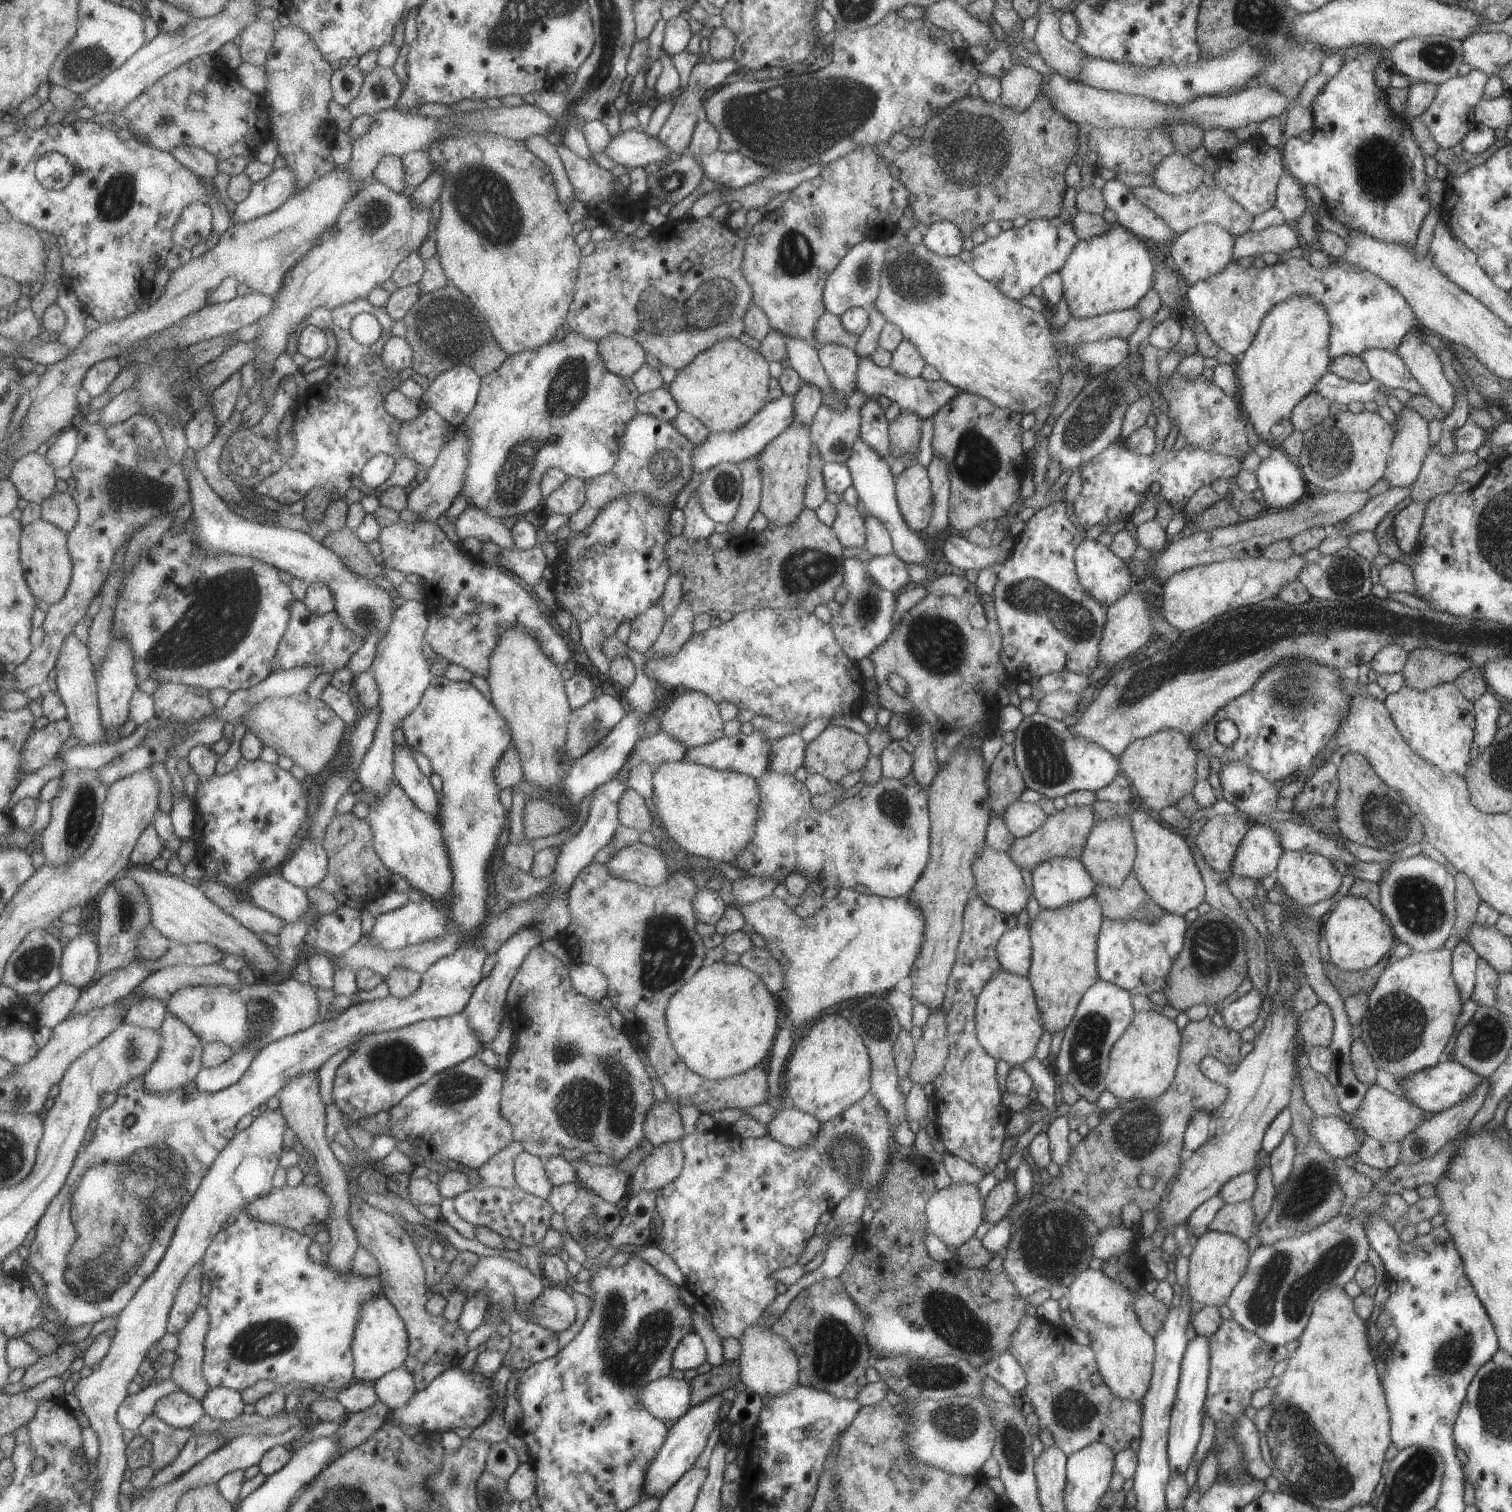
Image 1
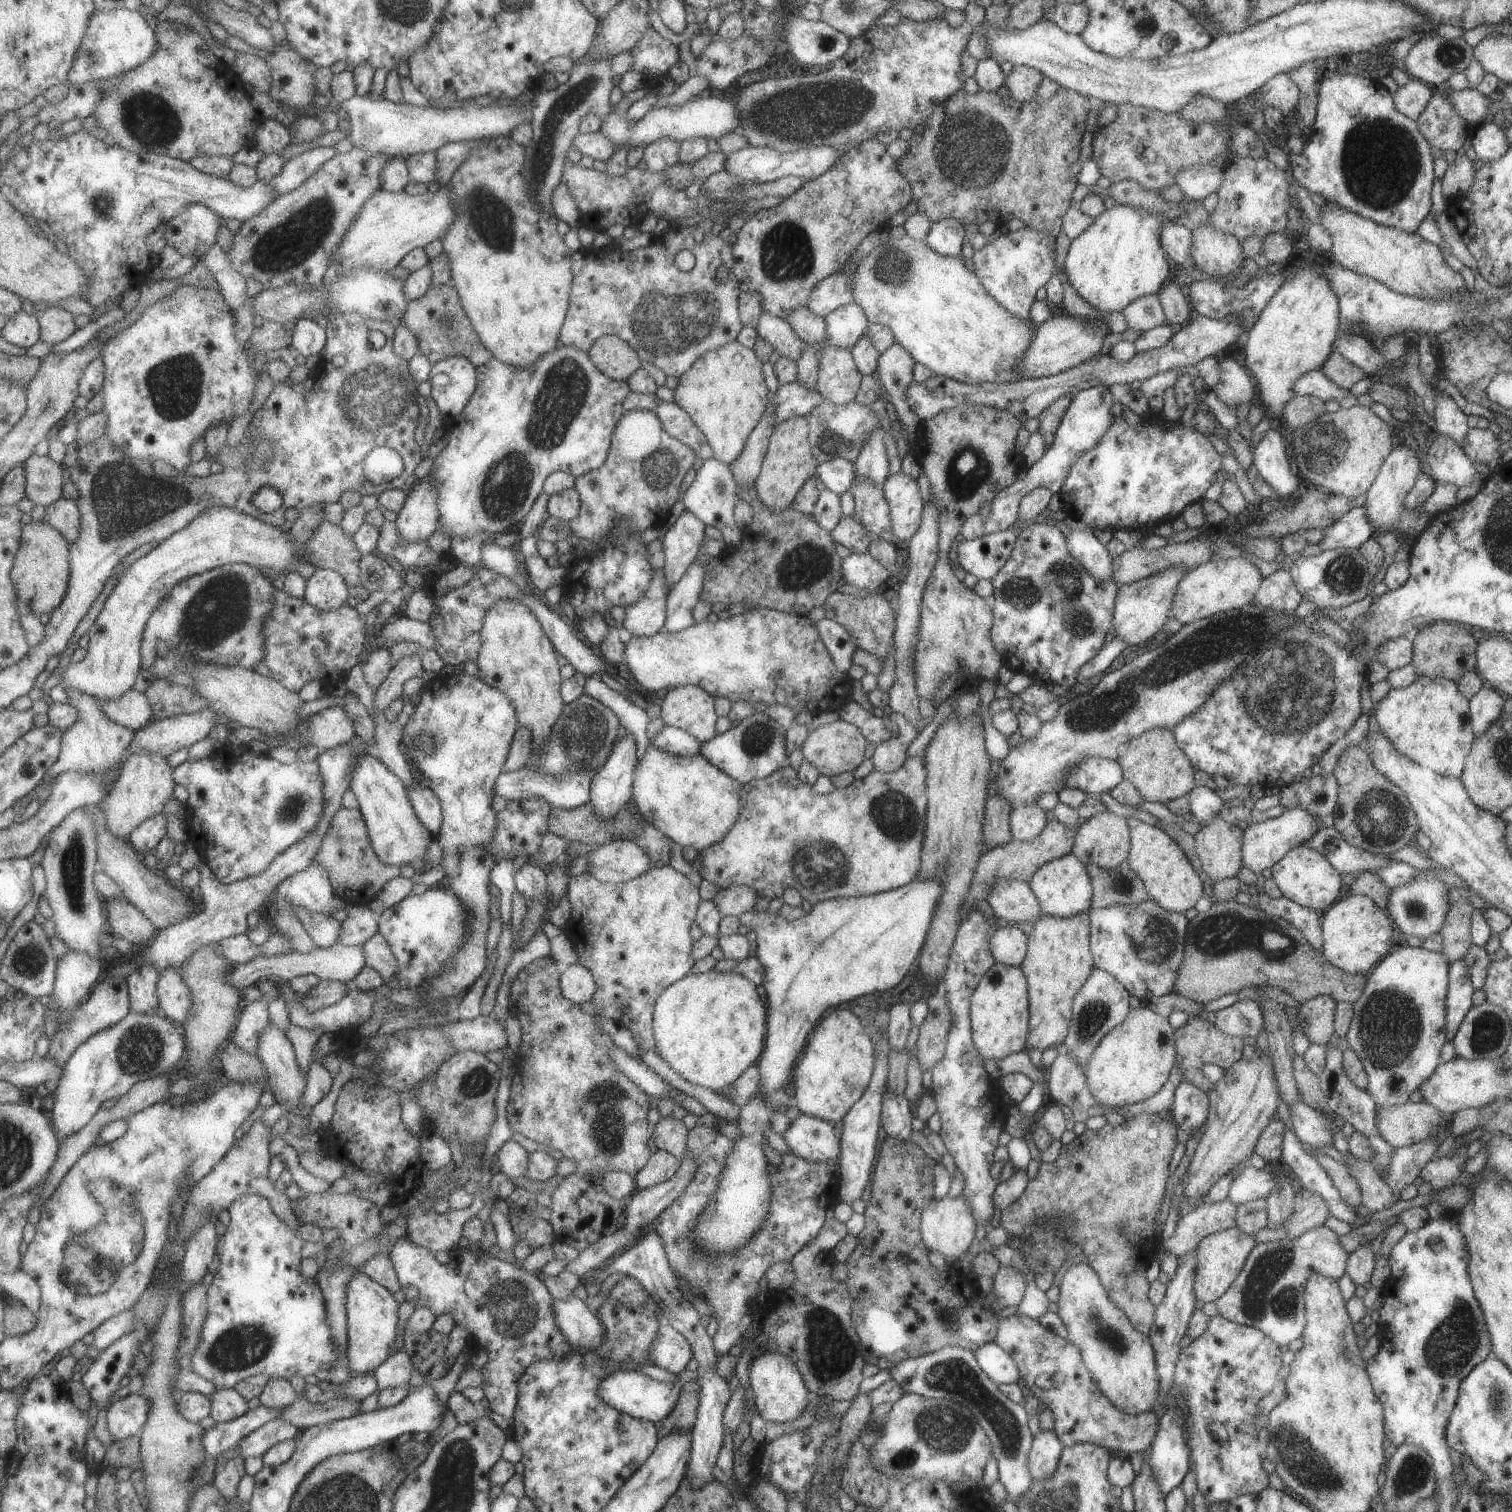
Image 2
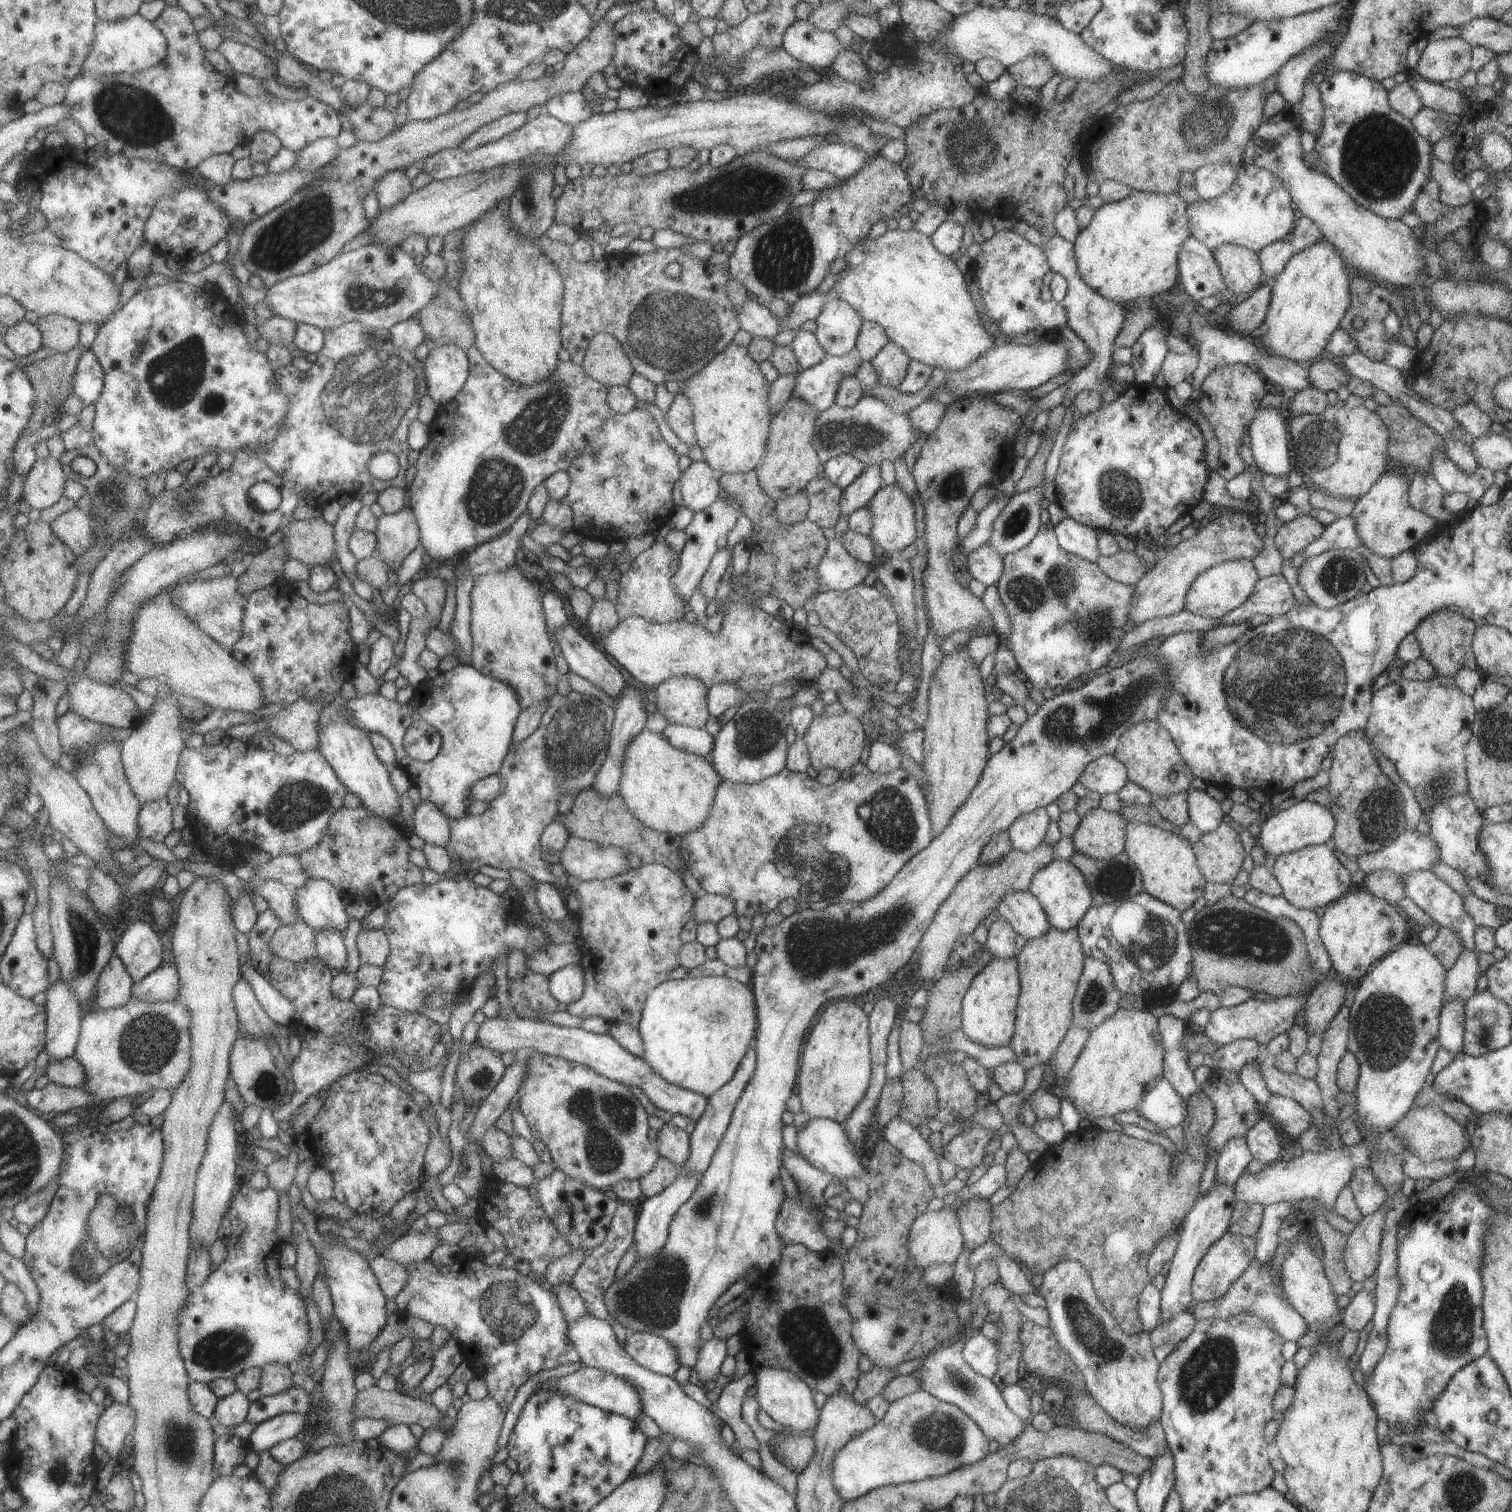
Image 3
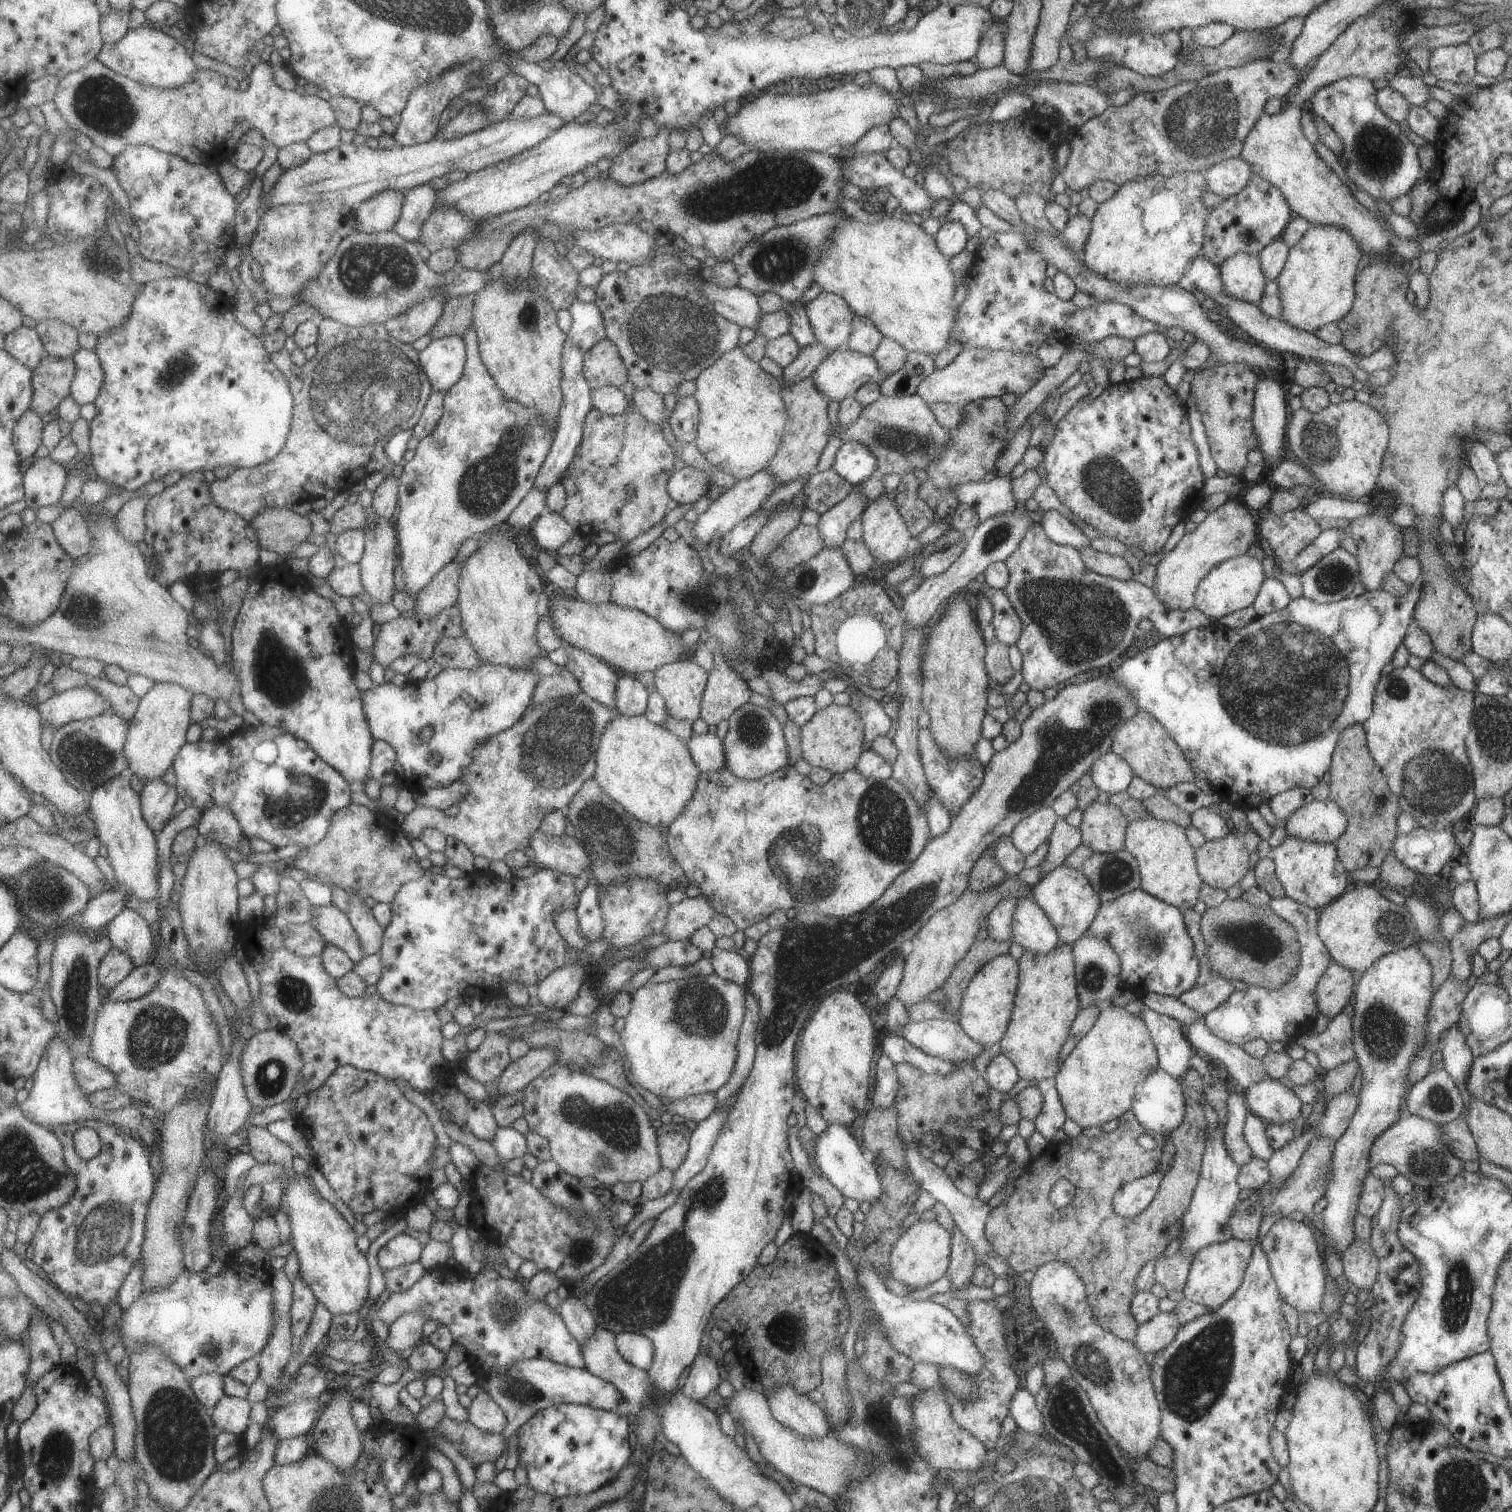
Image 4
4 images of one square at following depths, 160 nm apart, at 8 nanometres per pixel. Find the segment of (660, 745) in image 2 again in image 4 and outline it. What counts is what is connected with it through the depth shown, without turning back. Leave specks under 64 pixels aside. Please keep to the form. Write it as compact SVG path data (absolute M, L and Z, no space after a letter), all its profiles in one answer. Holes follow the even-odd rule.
M687 732L691 738L685 737L684 741L688 752L700 772L712 772L725 768L725 754L723 754L723 746L721 740L716 734L695 734Z

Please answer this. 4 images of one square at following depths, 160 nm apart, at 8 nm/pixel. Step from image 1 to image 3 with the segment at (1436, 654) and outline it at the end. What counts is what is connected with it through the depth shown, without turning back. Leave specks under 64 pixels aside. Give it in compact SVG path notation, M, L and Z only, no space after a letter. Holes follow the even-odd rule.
M1447 609L1432 612L1426 616L1412 632L1418 640L1420 655L1434 668L1434 674L1439 677L1453 677L1461 668L1478 670L1472 651L1472 636L1476 626L1459 613Z

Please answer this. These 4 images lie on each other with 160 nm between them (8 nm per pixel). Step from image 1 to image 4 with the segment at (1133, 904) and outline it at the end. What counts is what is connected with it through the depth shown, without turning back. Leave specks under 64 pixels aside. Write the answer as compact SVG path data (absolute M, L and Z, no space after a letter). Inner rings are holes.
M1080 845L1073 852L1067 854L1067 858L1063 860L1063 865L1074 870L1079 870L1089 880L1089 884L1095 890L1095 894L1099 896L1100 902L1115 900L1121 894L1140 889L1138 865L1135 858L1126 849L1116 851L1112 854L1101 854L1089 850L1087 846Z

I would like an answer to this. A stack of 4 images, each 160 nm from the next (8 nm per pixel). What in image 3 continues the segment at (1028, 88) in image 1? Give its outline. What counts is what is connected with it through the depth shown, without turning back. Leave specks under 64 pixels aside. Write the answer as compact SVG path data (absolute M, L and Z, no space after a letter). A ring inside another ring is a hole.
M1029 55L1006 68L1017 86L1041 87L1053 76L1051 64L1041 55Z

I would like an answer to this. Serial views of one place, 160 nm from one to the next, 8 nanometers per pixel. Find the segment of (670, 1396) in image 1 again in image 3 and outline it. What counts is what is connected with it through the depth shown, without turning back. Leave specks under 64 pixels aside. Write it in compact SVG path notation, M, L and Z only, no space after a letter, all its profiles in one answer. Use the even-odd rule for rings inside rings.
M585 1367L573 1374L568 1374L554 1380L546 1380L539 1385L536 1391L543 1387L551 1387L559 1389L568 1395L573 1395L577 1400L595 1405L605 1412L617 1413L631 1419L637 1418L642 1412L642 1404L640 1404L640 1394L632 1387L632 1384L623 1377L605 1372L597 1367Z

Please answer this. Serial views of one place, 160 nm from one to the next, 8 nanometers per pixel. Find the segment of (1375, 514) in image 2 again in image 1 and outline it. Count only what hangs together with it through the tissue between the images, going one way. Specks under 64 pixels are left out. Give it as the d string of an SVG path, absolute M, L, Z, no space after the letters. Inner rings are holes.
M1404 406L1393 425L1394 439L1387 456L1383 478L1389 488L1411 487L1417 478L1423 458L1432 448L1427 421Z

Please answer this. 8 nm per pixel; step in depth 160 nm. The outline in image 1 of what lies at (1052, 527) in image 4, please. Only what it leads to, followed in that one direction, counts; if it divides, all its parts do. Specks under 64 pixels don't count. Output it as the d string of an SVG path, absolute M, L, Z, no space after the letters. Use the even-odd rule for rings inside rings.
M1083 536L1072 555L1083 590L1107 607L1123 596L1133 584L1126 562L1096 539L1086 540Z

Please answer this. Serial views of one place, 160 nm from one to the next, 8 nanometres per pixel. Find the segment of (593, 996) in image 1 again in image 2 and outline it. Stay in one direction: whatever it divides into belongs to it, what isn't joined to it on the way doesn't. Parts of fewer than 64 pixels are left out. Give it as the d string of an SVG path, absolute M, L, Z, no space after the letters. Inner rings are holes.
M577 961L563 968L562 991L575 1004L589 1002L596 991L592 972Z

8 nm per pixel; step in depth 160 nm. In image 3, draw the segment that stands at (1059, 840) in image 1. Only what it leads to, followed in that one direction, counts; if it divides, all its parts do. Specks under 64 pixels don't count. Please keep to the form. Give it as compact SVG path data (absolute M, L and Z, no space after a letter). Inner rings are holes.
M1041 841L1039 846L1030 851L1021 852L1011 849L1001 860L987 864L978 862L972 866L952 888L949 896L943 900L935 911L931 924L919 941L919 976L925 981L934 981L946 968L947 957L954 942L963 935L972 933L975 927L982 923L990 912L995 912L996 906L1004 894L1028 890L1030 880L1037 869L1043 868L1054 859L1054 844Z

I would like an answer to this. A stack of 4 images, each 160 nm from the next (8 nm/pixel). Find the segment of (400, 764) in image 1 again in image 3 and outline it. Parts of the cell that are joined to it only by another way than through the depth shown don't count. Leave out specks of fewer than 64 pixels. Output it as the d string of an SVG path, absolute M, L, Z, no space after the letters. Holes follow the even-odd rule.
M423 801L415 810L415 834L425 842L446 847L452 837L450 818L434 803Z

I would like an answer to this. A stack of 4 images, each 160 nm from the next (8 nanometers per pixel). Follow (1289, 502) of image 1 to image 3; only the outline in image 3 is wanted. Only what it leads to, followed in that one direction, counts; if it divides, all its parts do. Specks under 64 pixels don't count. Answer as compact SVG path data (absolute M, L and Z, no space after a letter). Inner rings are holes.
M1256 409L1253 420L1248 424L1249 444L1255 468L1263 475L1287 479L1293 463L1287 447L1283 409Z

